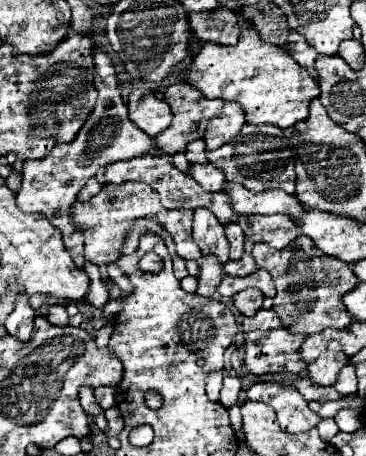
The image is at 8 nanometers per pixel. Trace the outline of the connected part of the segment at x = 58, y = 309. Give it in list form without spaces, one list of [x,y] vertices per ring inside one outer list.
[[[61,304],[51,306],[49,312],[47,312],[47,320],[49,320],[51,324],[55,324],[55,326],[67,326],[69,316],[67,316],[67,312],[65,312],[63,308],[65,308],[65,306],[61,306]]]

